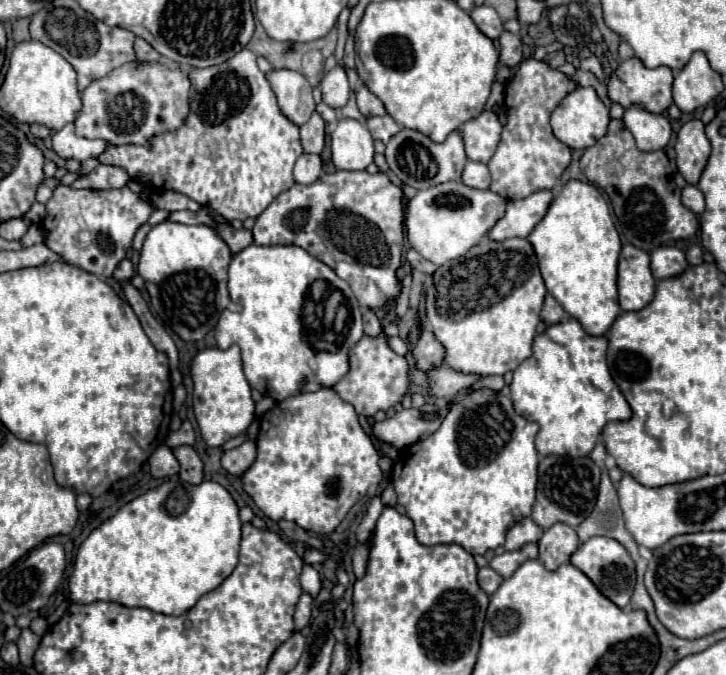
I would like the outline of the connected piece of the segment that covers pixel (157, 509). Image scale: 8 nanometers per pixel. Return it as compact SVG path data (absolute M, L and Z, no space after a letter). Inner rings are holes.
M165 480L121 506L85 538L69 578L69 600L75 604L103 600L181 616L233 572L239 540L239 508L221 484L193 486L183 480Z

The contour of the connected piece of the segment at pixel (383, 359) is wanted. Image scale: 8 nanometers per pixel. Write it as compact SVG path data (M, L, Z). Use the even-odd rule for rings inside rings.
M381 332L379 336L367 336L349 350L349 372L335 384L335 390L343 400L355 406L359 416L375 416L379 410L387 412L403 400L409 392L409 362L405 356L395 354L389 348L389 336Z

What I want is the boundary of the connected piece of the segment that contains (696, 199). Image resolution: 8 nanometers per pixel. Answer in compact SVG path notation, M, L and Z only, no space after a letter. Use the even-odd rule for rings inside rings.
M687 184L687 186L683 188L683 204L685 204L687 208L691 208L691 212L701 214L703 208L705 208L705 198L703 198L703 194L701 194L701 190L699 190L697 186Z

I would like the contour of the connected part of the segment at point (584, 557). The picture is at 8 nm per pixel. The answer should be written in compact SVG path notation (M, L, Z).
M603 536L589 538L571 556L571 564L575 568L579 568L599 588L599 592L603 596L607 596L613 604L617 604L619 608L627 608L631 594L633 594L633 588L635 588L635 564L629 556L629 552L617 540L603 538Z

